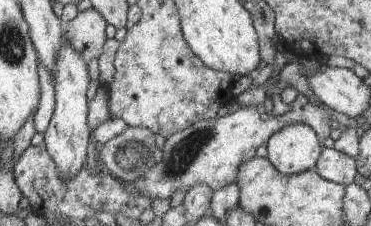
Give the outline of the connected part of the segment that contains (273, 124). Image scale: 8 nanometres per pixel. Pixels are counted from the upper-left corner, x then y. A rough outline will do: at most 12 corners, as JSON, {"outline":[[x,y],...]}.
{"outline":[[302,93],[283,115],[251,105],[168,138],[163,160],[126,186],[150,200],[236,182],[278,131],[322,139],[336,114]]}

